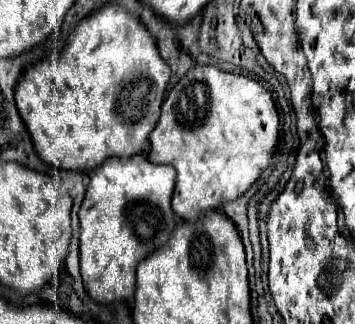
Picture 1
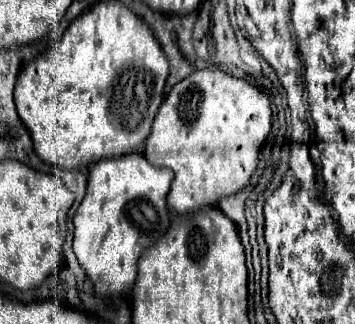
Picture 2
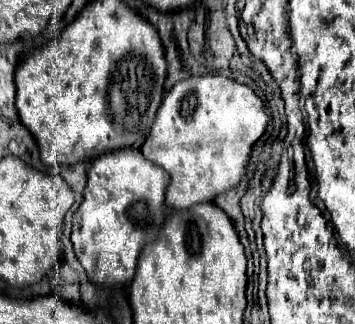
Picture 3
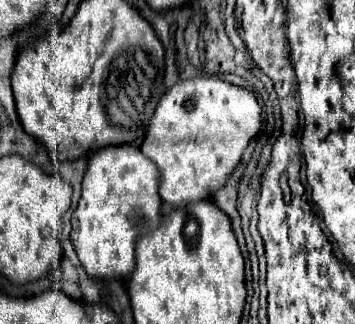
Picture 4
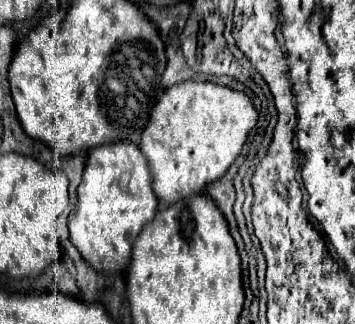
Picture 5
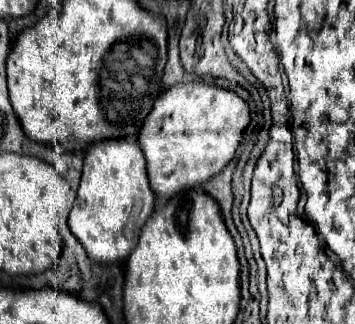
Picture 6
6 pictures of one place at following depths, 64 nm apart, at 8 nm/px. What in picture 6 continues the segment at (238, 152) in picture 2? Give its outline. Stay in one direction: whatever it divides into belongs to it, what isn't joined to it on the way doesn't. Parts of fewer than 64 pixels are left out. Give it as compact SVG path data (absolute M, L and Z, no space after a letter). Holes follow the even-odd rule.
M182 82L162 92L138 134L152 190L158 196L170 198L184 188L196 188L216 176L236 154L248 122L248 104L238 94L220 86Z

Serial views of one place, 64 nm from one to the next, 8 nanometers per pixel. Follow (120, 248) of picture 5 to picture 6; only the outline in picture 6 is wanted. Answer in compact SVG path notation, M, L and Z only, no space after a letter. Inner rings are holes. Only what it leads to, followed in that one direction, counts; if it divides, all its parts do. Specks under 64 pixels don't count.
M126 138L94 142L86 152L80 188L68 216L68 226L84 244L88 256L96 262L124 260L132 252L140 228L152 210L154 192L148 184L146 160L138 142Z

